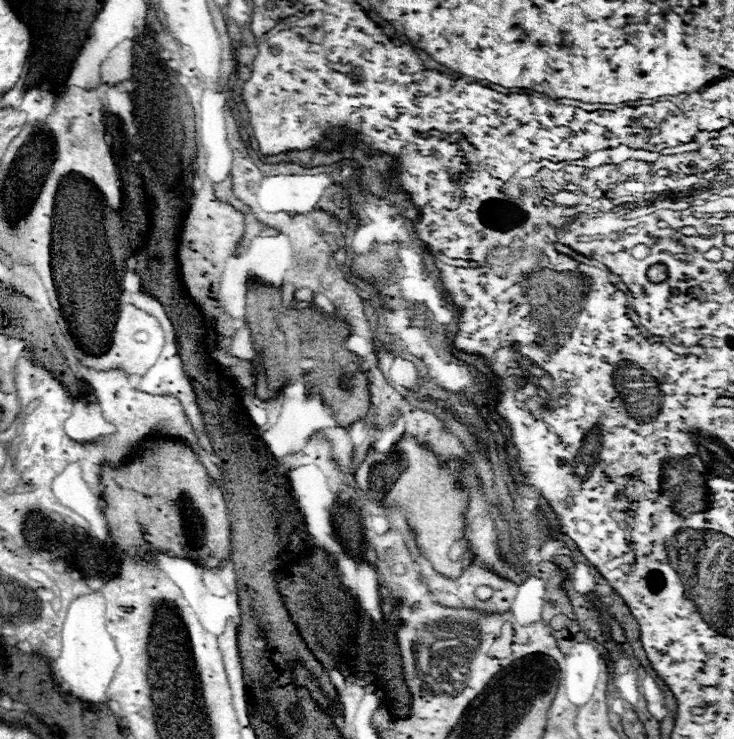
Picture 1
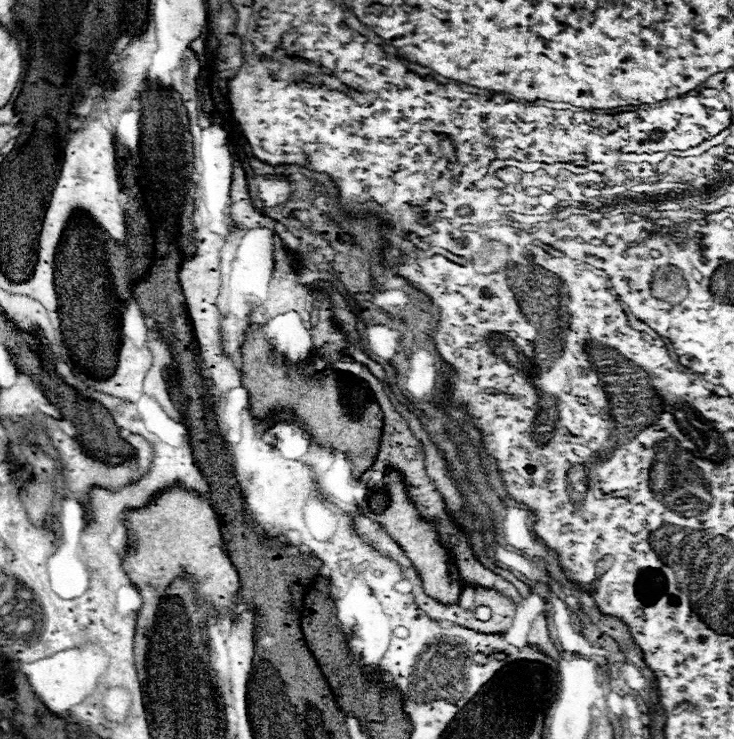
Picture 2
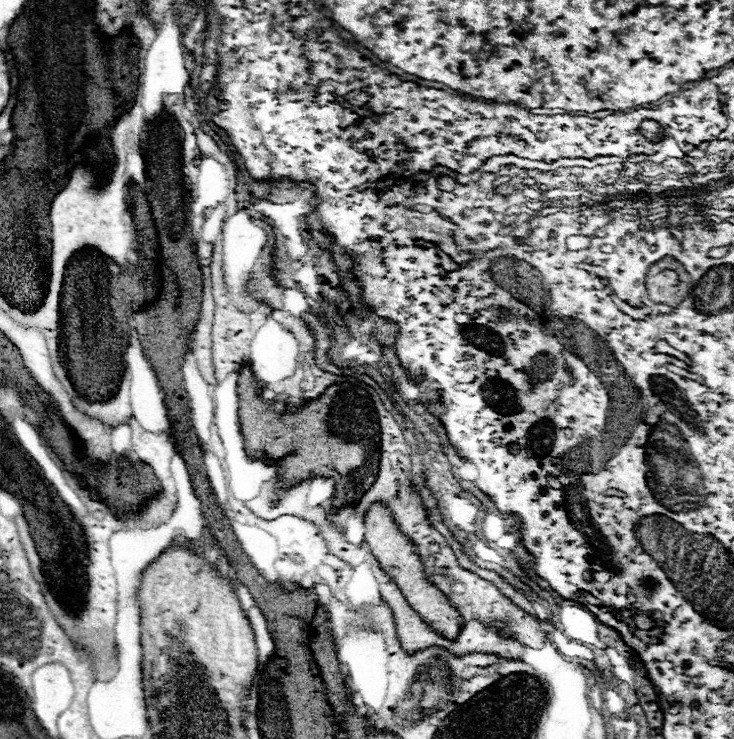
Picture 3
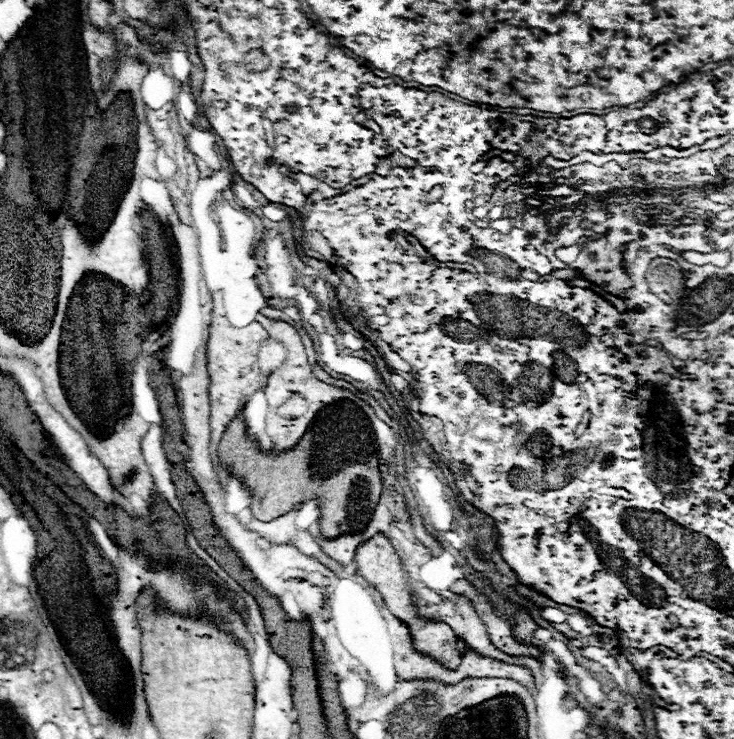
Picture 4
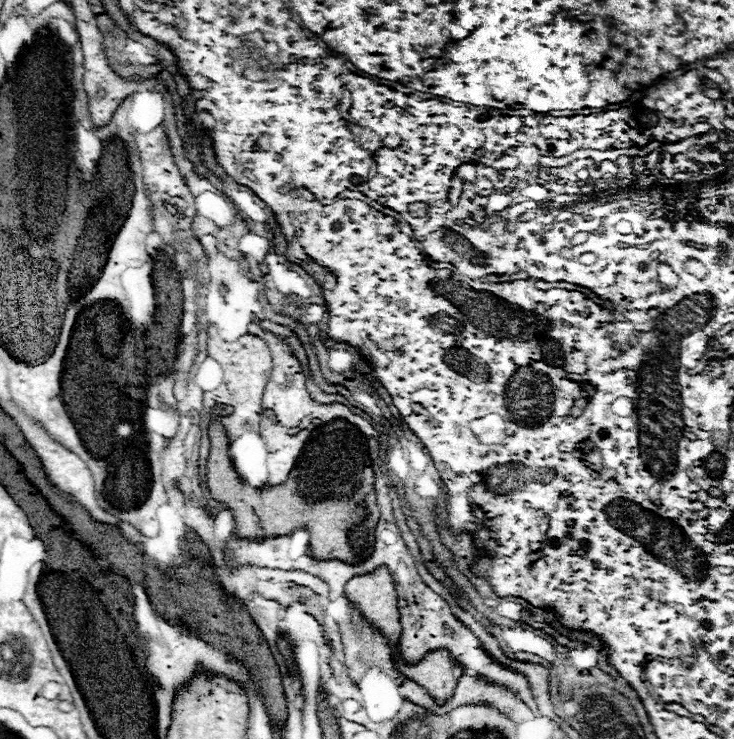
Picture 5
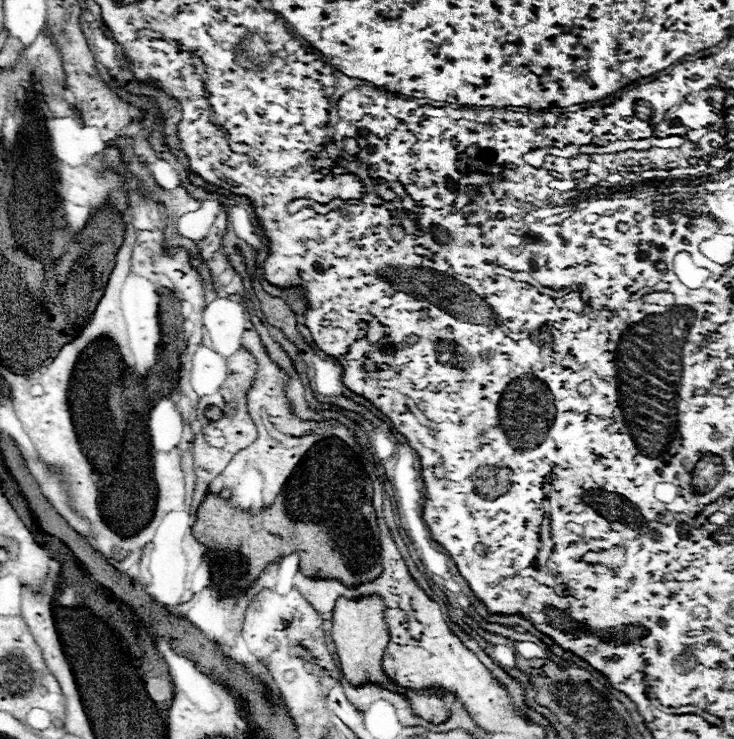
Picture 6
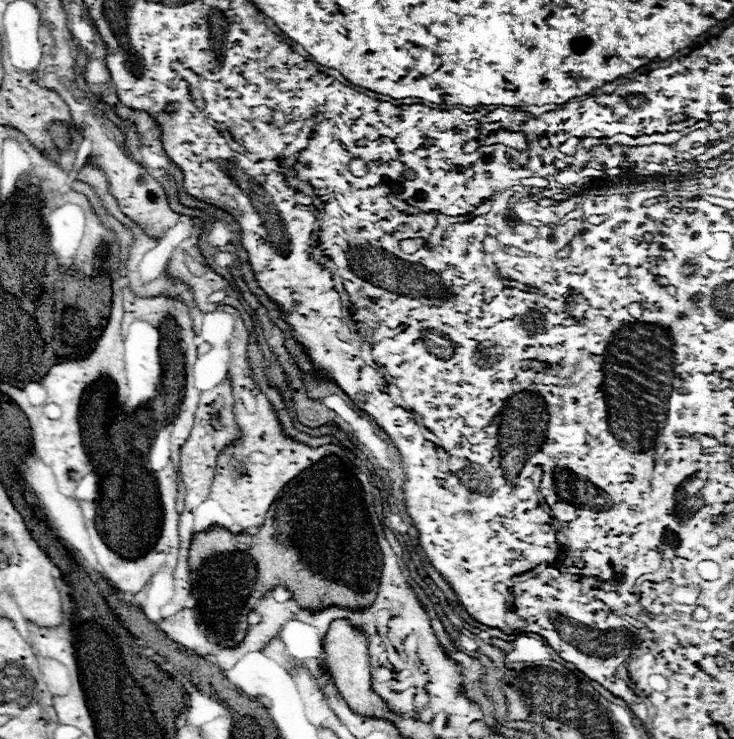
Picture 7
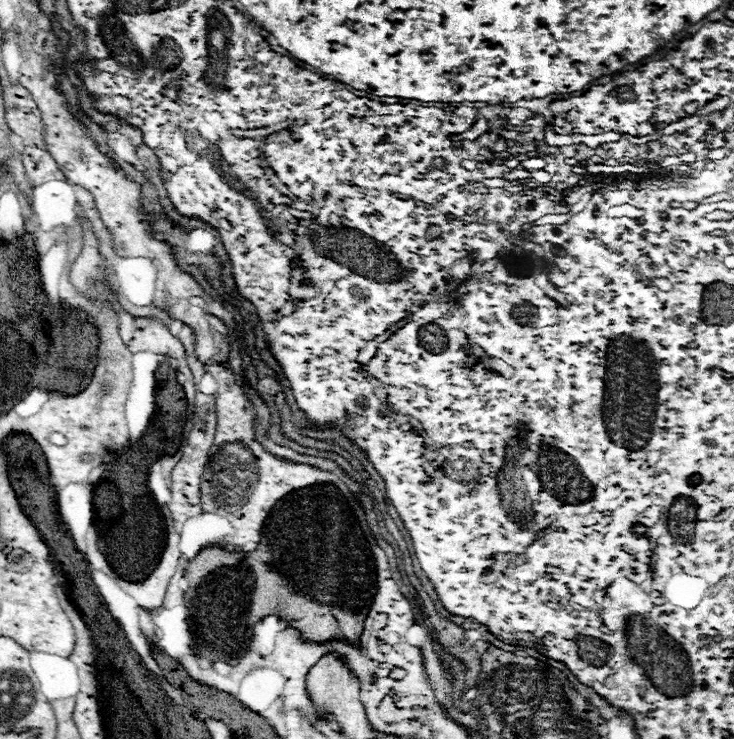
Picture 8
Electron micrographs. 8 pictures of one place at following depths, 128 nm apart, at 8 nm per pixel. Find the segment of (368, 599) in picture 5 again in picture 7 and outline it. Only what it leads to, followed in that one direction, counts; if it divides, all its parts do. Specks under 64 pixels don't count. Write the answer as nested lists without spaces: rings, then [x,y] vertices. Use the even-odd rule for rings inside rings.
[[[334,620],[328,636],[324,640],[324,662],[328,666],[328,672],[340,692],[340,696],[346,700],[350,710],[354,710],[360,716],[372,716],[372,706],[376,706],[376,694],[372,692],[370,684],[370,664],[368,664],[368,640],[364,634],[354,630],[346,620]]]

